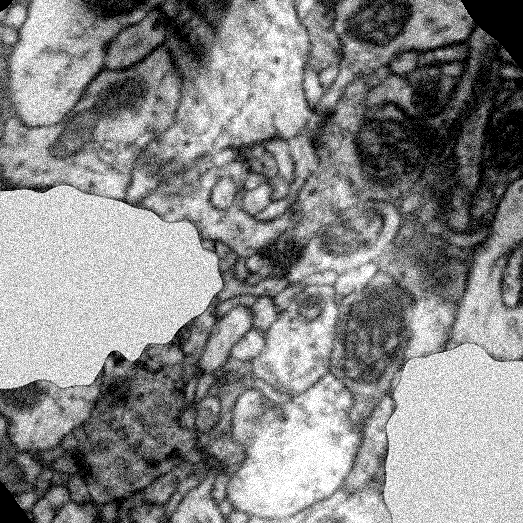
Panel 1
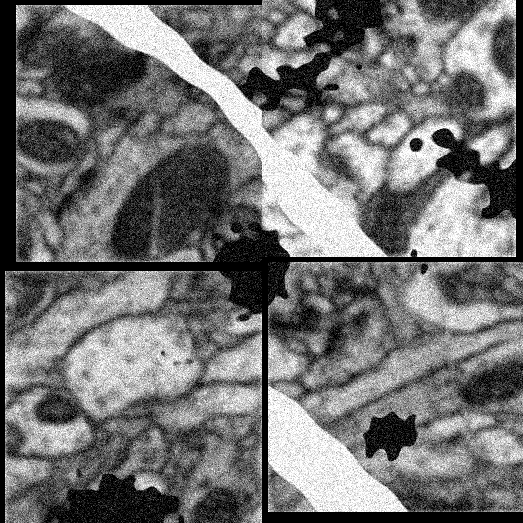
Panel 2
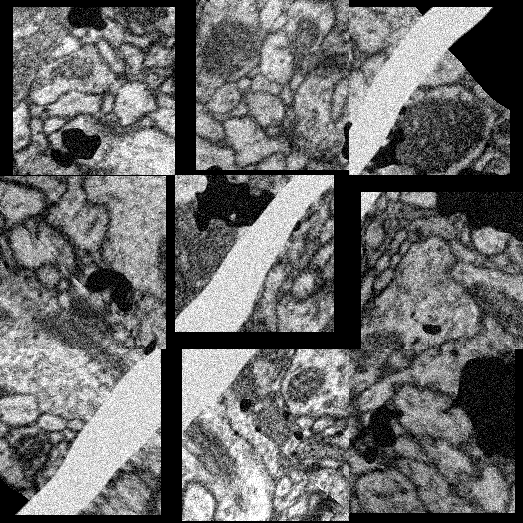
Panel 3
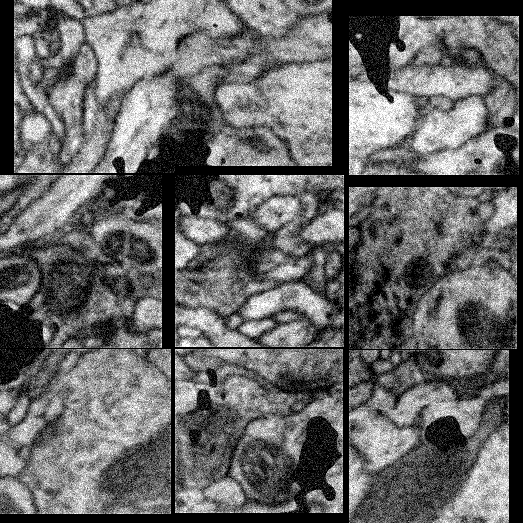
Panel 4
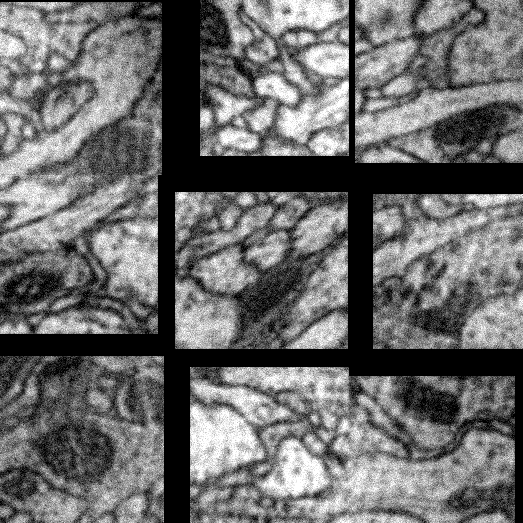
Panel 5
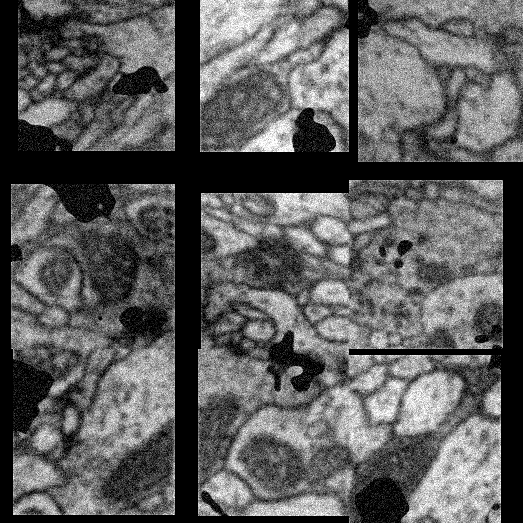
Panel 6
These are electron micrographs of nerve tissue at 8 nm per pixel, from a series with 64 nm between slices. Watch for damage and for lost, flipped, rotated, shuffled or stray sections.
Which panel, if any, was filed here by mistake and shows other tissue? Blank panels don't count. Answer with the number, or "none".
3

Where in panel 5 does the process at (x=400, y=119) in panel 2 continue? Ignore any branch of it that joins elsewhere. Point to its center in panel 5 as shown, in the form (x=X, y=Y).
(x=273, y=248)

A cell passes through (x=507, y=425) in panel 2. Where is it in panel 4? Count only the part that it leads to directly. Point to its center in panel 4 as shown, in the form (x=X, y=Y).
(x=205, y=231)

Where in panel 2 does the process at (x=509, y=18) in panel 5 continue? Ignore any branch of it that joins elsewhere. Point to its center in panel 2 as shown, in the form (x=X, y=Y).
(x=151, y=197)

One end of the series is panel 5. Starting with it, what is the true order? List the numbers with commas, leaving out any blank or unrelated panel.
5, 1, 6, 4, 2

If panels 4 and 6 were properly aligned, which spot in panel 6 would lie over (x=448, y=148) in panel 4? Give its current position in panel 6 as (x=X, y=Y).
(x=497, y=143)

